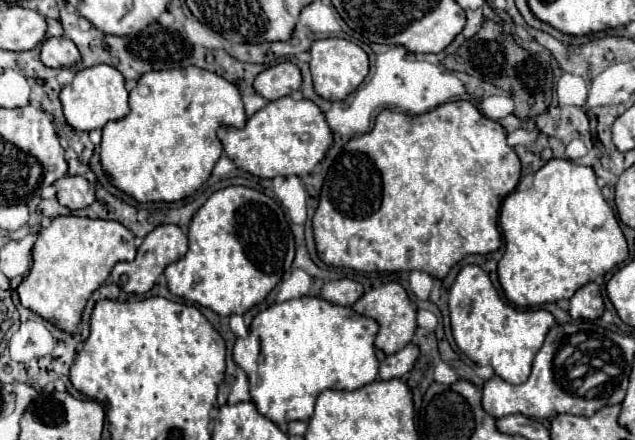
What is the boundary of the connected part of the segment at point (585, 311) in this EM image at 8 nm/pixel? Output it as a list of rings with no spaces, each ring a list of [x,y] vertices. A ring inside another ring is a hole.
[[[597,283],[583,285],[573,297],[569,305],[569,313],[573,319],[599,319],[605,311],[601,287]]]

